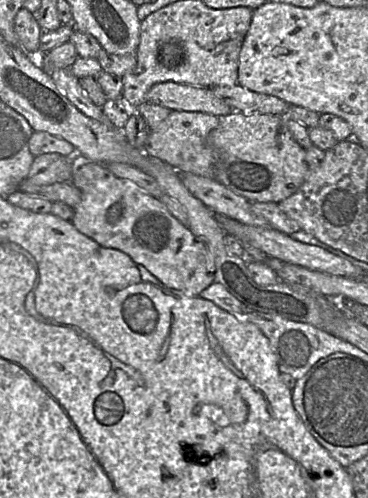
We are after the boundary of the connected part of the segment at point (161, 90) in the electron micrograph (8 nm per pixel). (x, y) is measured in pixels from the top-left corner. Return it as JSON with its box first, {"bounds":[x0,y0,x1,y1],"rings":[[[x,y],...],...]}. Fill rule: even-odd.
{"bounds":[146,81,232,116],"rings":[[[172,81],[154,84],[146,101],[167,107],[171,111],[195,111],[225,116],[232,108],[217,97],[211,88],[181,84]]]}

